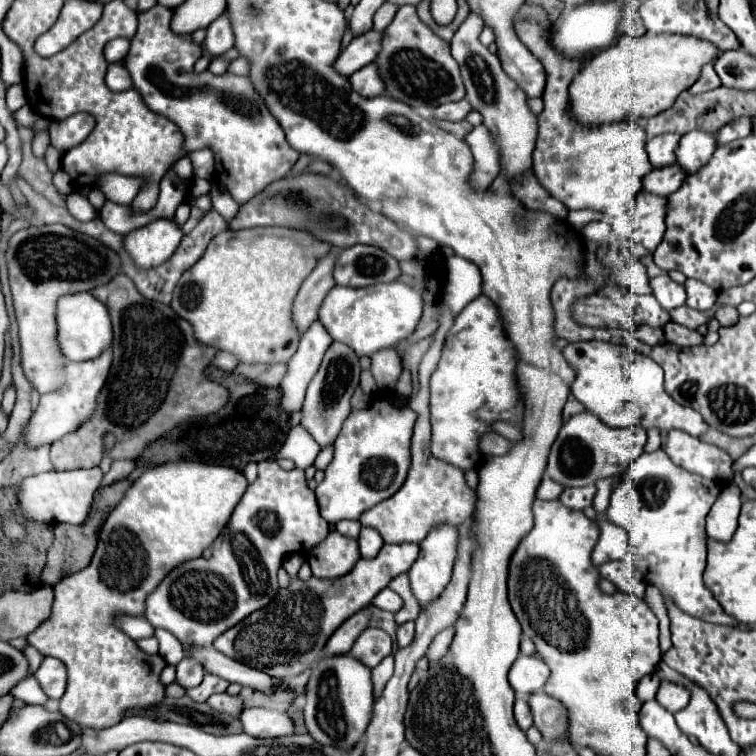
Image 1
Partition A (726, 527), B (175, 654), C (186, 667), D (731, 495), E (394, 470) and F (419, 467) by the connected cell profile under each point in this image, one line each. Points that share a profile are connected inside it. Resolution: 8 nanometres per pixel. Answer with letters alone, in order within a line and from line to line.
A D
B
C
E
F

